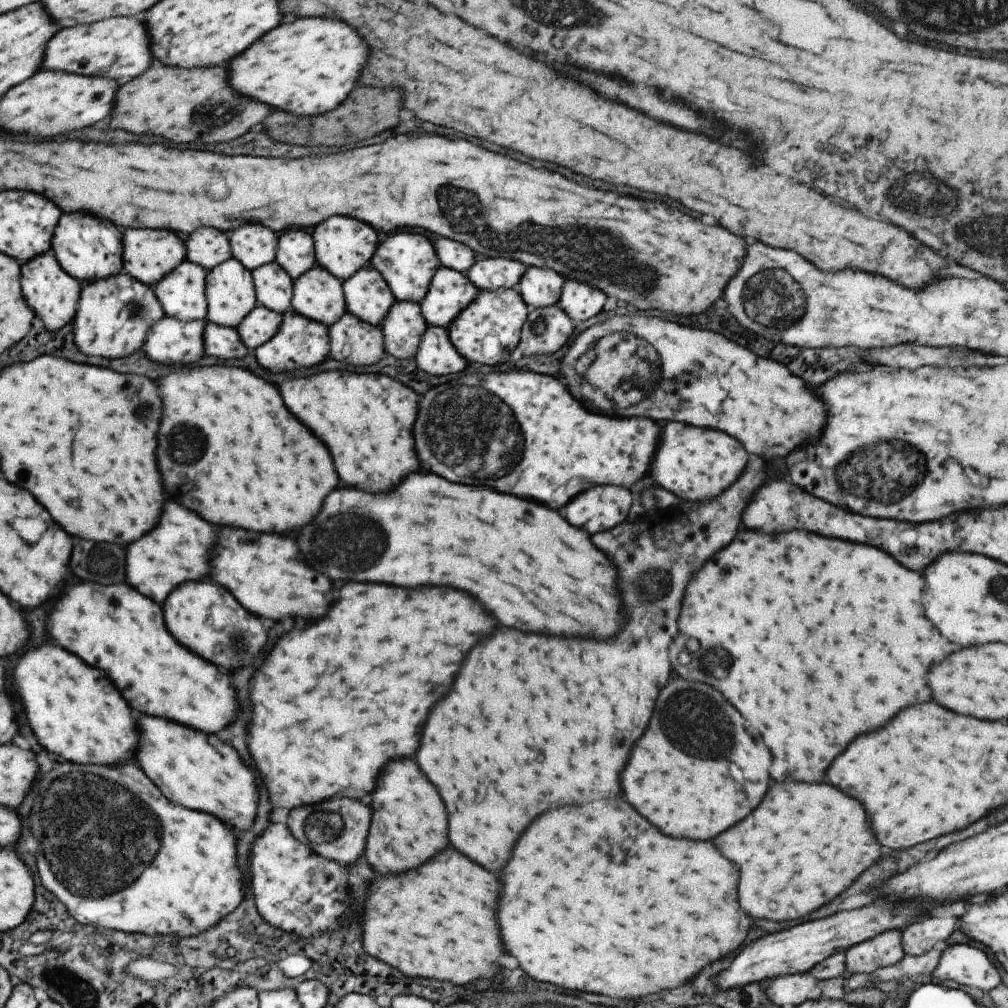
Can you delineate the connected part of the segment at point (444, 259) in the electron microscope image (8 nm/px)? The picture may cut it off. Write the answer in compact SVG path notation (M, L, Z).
M448 238L436 240L433 247L442 267L454 269L464 274L478 258L476 253L472 252L468 246L454 242L454 240L448 240Z

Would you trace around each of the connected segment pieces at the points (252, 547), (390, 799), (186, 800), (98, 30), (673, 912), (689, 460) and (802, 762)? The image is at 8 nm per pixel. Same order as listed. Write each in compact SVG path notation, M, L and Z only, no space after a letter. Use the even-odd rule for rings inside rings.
M222 528L210 576L214 582L230 590L246 610L272 620L280 620L282 616L322 618L334 600L332 582L302 562L296 542L278 534Z
M414 760L391 762L372 794L372 828L366 841L366 858L380 874L400 874L417 868L448 846L448 816L432 782L416 770Z
M142 716L136 758L140 768L158 788L162 788L162 794L170 802L202 810L240 830L254 826L258 808L256 776L244 766L238 752L230 744L218 740L218 736L208 736L160 718Z
M112 17L89 25L56 31L43 52L42 71L60 71L85 77L107 76L118 84L146 72L152 64L147 27L135 17Z
M620 798L614 800L614 804L600 800L600 802L590 802L588 806L582 806L582 808L566 806L566 808L552 810L540 816L536 822L532 822L532 826L518 840L512 852L512 860L506 866L502 880L504 880L504 894L500 896L498 920L500 920L500 936L504 938L504 946L508 954L516 956L520 966L532 978L540 982L552 982L556 986L562 986L566 990L576 990L576 992L596 992L596 994L618 996L618 998L642 998L652 992L660 994L662 990L684 986L702 968L734 952L746 940L746 934L750 926L754 924L750 916L744 916L744 910L740 910L740 904L738 904L740 872L736 864L726 860L712 842L696 842L688 838L674 840L674 838L660 834L658 828L654 828L640 814L636 816L636 810ZM664 892L666 892L666 898L672 900L670 906L666 908L664 908Z
M670 422L662 430L662 440L652 464L656 486L674 493L682 501L706 501L722 494L746 468L748 454L736 438L706 428Z
M738 532L736 540L720 550L710 562L694 576L686 589L686 596L682 605L682 614L678 620L678 636L674 638L670 646L670 660L672 668L678 676L686 680L696 680L714 686L736 710L760 730L764 744L770 748L774 760L772 760L772 770L770 776L776 782L818 782L824 778L826 770L830 768L832 760L842 754L848 744L858 736L866 734L872 730L878 730L884 726L890 718L894 718L902 708L920 704L922 700L930 700L932 692L928 690L928 670L932 664L942 662L948 654L954 650L960 650L960 646L948 642L934 626L928 622L924 616L924 606L922 606L922 594L924 594L924 576L912 570L906 570L902 564L898 564L892 556L886 552L874 548L874 546L864 546L864 544L854 544L854 542L844 542L836 538L822 538L818 534L810 532L782 532L782 534L762 534L762 532ZM688 638L696 638L700 642L700 650L692 658L688 666L678 664L678 652L684 650L684 644Z

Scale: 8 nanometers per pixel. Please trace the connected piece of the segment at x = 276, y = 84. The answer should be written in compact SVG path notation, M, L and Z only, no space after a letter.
M320 17L298 18L298 20L292 20L290 24L282 22L280 26L276 26L276 30L272 30L270 34L264 34L260 42L248 46L244 54L236 56L230 62L228 82L236 92L256 100L257 103L264 103L272 110L297 117L317 117L331 112L346 100L351 90L358 85L360 73L367 64L368 57L371 57L371 51L366 41L356 34L348 23L340 22L340 19Z

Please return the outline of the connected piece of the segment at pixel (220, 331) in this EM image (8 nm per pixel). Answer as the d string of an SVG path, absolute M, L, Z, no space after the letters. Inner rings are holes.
M208 323L204 331L205 354L220 360L227 358L243 359L250 349L241 341L239 332L232 327Z

